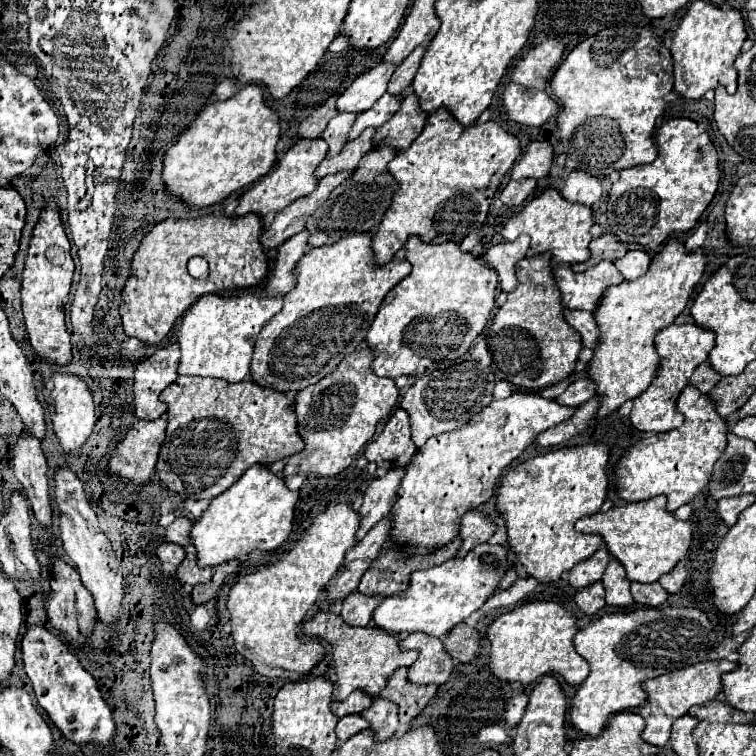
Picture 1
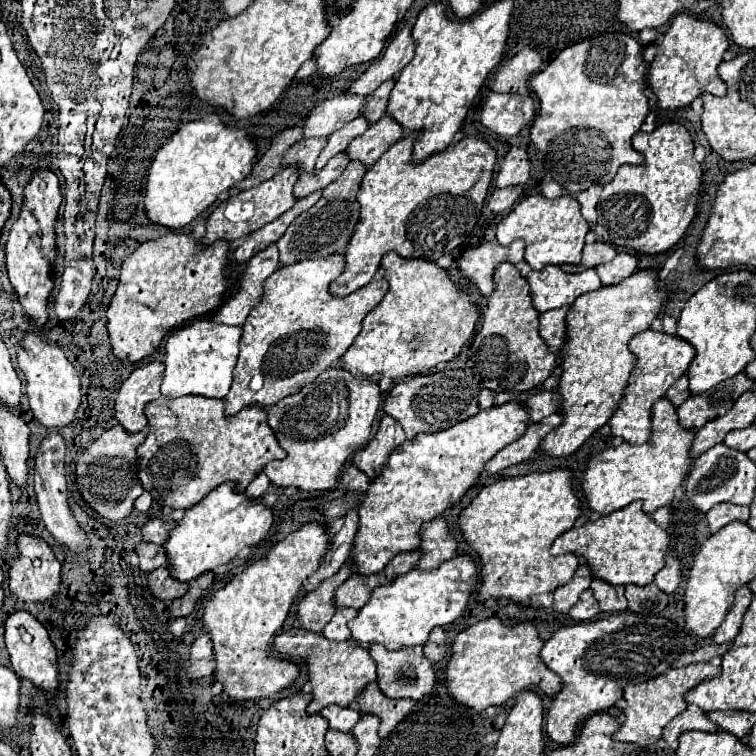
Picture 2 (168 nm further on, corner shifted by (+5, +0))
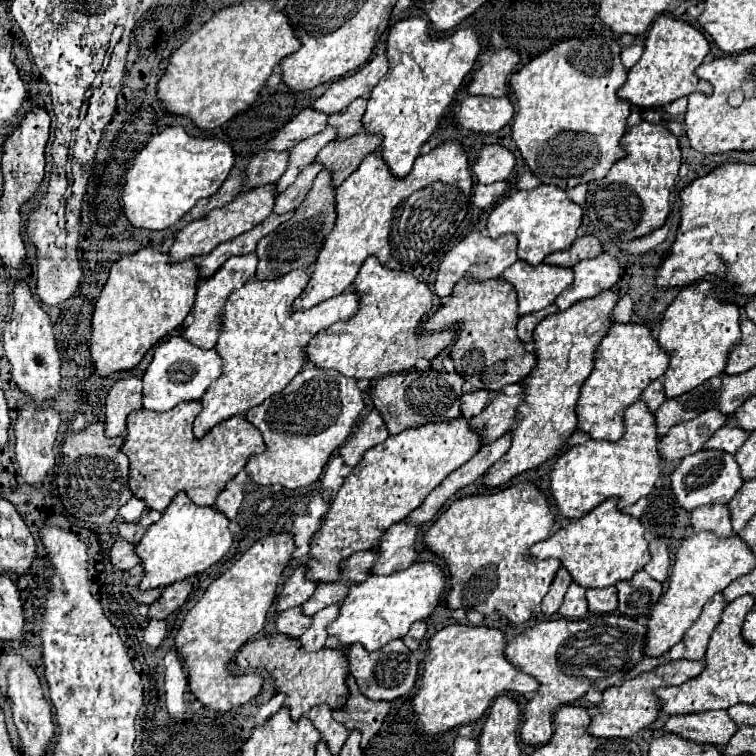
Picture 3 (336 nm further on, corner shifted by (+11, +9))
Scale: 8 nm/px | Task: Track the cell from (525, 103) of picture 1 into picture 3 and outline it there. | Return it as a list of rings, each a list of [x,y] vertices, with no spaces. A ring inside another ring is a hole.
[[[468,96],[462,100],[456,122],[474,132],[498,132],[514,118],[514,102],[508,96]]]

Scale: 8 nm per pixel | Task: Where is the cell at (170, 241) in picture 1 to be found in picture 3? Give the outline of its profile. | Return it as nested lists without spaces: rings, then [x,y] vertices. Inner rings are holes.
[[[146,246],[138,252],[124,256],[122,260],[114,262],[110,268],[110,276],[106,286],[100,292],[100,298],[94,306],[94,318],[92,318],[92,338],[90,338],[90,354],[96,364],[96,370],[100,376],[108,376],[118,370],[130,370],[134,368],[142,356],[166,334],[182,326],[184,318],[192,310],[196,288],[198,288],[200,272],[196,266],[196,258],[188,258],[184,262],[170,262],[168,252],[162,252],[160,246]]]

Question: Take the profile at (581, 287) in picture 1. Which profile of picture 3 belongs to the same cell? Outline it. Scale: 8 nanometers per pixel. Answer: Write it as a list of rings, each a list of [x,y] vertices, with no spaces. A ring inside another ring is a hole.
[[[514,262],[504,274],[516,292],[518,292],[518,310],[520,316],[538,312],[552,304],[564,290],[572,288],[574,272],[572,268],[560,268],[550,264],[532,266],[528,262]]]

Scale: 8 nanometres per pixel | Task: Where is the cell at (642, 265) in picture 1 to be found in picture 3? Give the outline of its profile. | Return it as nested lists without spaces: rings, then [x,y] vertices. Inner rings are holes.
[[[602,252],[596,258],[582,260],[574,268],[574,286],[572,286],[572,290],[562,292],[556,298],[556,306],[560,310],[566,310],[576,300],[592,298],[592,296],[600,294],[602,290],[612,288],[618,282],[618,278],[620,278],[620,262],[612,254]]]

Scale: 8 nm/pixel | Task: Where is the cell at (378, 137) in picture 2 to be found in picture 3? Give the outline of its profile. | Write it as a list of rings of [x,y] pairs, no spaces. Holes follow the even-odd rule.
[[[360,130],[358,134],[346,140],[332,140],[328,146],[320,150],[316,162],[324,164],[324,168],[334,170],[332,174],[334,186],[340,186],[370,152],[380,148],[380,144],[382,144],[380,134],[370,134],[366,130]]]

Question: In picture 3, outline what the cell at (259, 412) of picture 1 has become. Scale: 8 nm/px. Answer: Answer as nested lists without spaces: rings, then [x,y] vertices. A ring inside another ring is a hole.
[[[190,400],[190,402],[182,402],[180,406],[174,406],[168,412],[152,412],[140,408],[132,412],[132,416],[128,416],[128,434],[122,452],[130,458],[130,490],[134,492],[134,496],[142,498],[148,504],[148,508],[160,512],[166,510],[178,492],[186,492],[192,498],[192,502],[200,506],[210,506],[216,502],[218,494],[226,488],[226,484],[246,466],[248,458],[266,450],[266,444],[258,428],[240,414],[220,422],[204,438],[196,438],[192,432],[192,422],[200,414],[200,410],[202,410],[202,402]]]

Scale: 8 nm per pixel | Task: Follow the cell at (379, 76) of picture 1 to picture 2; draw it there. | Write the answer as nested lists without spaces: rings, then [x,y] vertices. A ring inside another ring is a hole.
[[[340,93],[334,99],[322,101],[316,105],[304,123],[304,133],[302,139],[310,137],[328,137],[354,117],[358,117],[360,109],[366,105],[366,97],[360,95],[348,95]]]

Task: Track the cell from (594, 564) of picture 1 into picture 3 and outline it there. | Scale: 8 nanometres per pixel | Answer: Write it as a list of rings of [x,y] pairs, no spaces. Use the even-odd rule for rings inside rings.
[[[560,568],[558,574],[556,574],[556,578],[554,578],[554,582],[552,582],[552,586],[550,586],[550,592],[544,596],[544,600],[540,604],[540,608],[542,608],[544,614],[556,614],[558,612],[558,608],[560,608],[560,604],[564,600],[564,594],[566,594],[566,590],[570,586],[570,582],[572,582],[572,576],[568,572],[564,572],[564,568]]]

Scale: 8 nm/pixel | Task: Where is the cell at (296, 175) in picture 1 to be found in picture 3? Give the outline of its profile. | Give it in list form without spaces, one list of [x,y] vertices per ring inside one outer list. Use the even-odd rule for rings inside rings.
[[[264,184],[260,188],[252,188],[248,192],[240,192],[232,202],[228,202],[222,208],[214,208],[212,212],[208,212],[204,218],[200,220],[192,220],[188,226],[184,226],[176,238],[174,244],[170,248],[170,260],[172,262],[180,262],[186,260],[188,256],[204,256],[208,252],[212,252],[218,244],[228,242],[236,236],[240,236],[242,232],[254,228],[256,224],[260,224],[262,220],[268,218],[268,214],[274,208],[274,198],[276,198],[276,184]]]

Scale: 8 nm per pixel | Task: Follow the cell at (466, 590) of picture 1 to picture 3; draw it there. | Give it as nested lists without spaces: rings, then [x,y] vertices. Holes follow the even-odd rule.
[[[416,562],[390,576],[372,574],[352,586],[350,594],[340,604],[340,616],[328,626],[328,632],[338,636],[344,646],[360,642],[368,650],[378,650],[396,638],[404,638],[416,620],[426,620],[446,598],[448,580],[446,570],[434,562]]]

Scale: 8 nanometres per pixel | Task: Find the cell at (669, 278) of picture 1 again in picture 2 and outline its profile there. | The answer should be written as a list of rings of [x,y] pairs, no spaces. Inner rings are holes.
[[[638,271],[618,285],[602,287],[574,301],[566,315],[566,345],[560,353],[562,375],[556,387],[562,399],[562,423],[542,439],[538,451],[544,459],[568,457],[596,429],[608,423],[634,369],[634,355],[628,351],[628,341],[650,327],[666,295],[668,291],[658,289],[656,271]]]

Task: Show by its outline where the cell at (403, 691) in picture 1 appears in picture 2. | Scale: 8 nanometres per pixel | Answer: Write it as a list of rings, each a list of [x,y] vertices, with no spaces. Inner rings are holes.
[[[370,683],[366,685],[366,689],[350,703],[350,709],[358,711],[358,713],[368,713],[368,715],[376,715],[380,719],[380,727],[378,727],[378,735],[380,739],[384,739],[412,709],[414,701],[410,699],[388,699],[382,695],[382,691],[378,689],[378,683]]]

